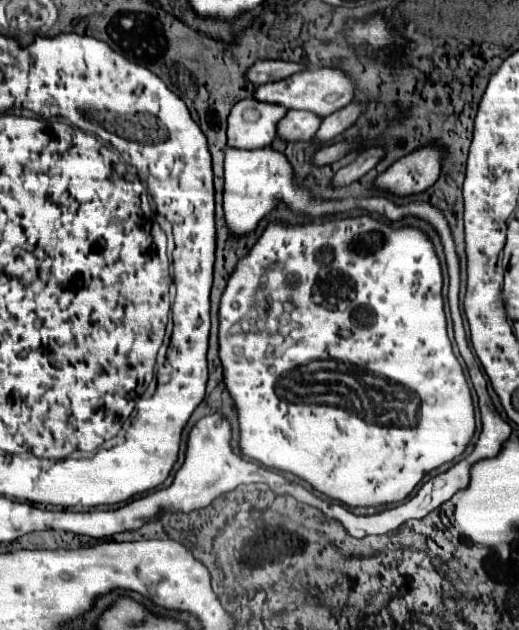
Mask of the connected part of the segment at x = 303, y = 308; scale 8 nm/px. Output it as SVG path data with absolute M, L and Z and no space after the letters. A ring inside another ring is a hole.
M363 215L361 219L343 219L343 221L331 219L321 225L299 225L299 227L271 223L259 237L255 247L249 251L249 255L237 263L237 269L229 279L229 285L225 289L227 295L223 297L221 305L219 357L225 369L225 385L239 409L241 451L249 459L255 459L265 467L287 471L301 477L315 491L349 507L373 507L403 501L431 469L459 457L475 433L475 415L469 385L465 381L457 357L453 355L453 347L447 337L447 321L443 311L441 289L443 289L443 273L439 259L435 255L433 243L419 229L413 227L395 229L385 219L373 219L369 215ZM331 357L341 359L341 363L323 361ZM301 365L307 365L307 369L309 365L311 369L317 369L309 377L305 377L305 385L309 385L309 389L301 389Z

